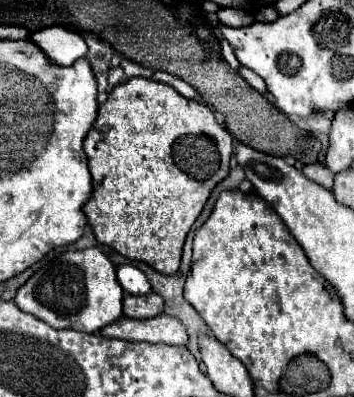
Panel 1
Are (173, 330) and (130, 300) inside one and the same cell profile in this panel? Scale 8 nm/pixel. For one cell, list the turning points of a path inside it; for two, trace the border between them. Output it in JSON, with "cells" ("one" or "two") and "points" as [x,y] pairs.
{"cells":"two","points":[[123,315],[125,315],[125,317],[130,317],[131,319],[150,319],[151,317],[159,316],[161,313],[164,312]]}

